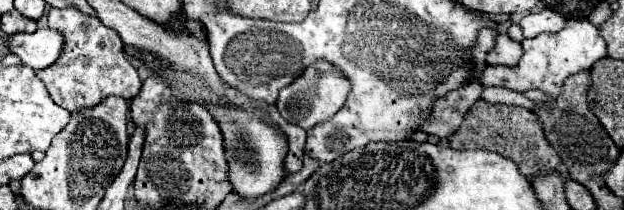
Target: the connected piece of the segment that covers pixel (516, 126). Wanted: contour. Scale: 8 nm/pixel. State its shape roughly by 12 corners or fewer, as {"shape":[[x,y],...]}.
{"shape":[[483,99],[449,137],[451,149],[485,147],[531,181],[559,165],[539,119]]}

